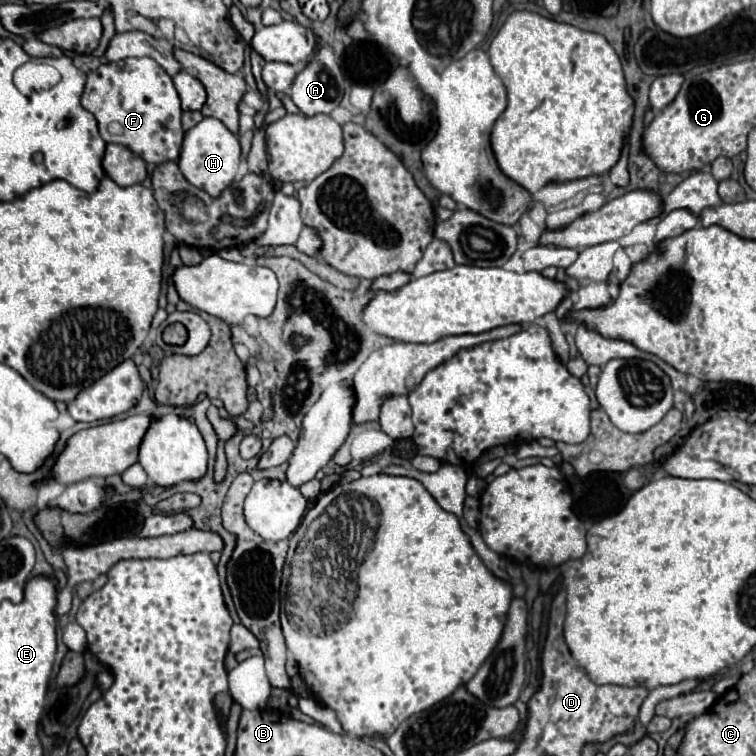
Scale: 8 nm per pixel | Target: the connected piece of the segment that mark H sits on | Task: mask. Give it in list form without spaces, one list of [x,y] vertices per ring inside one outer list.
[[[204,118],[192,130],[186,132],[182,152],[178,158],[178,166],[184,178],[196,186],[204,188],[210,196],[220,196],[234,180],[234,174],[240,164],[240,144],[238,138],[216,118]]]

